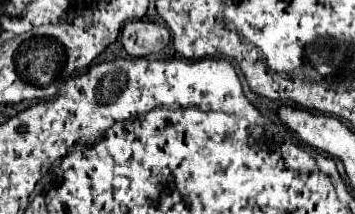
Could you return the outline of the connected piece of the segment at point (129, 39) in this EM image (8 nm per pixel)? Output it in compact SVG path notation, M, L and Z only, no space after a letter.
M132 20L122 28L122 46L130 56L150 56L160 52L171 39L170 30L164 24Z

